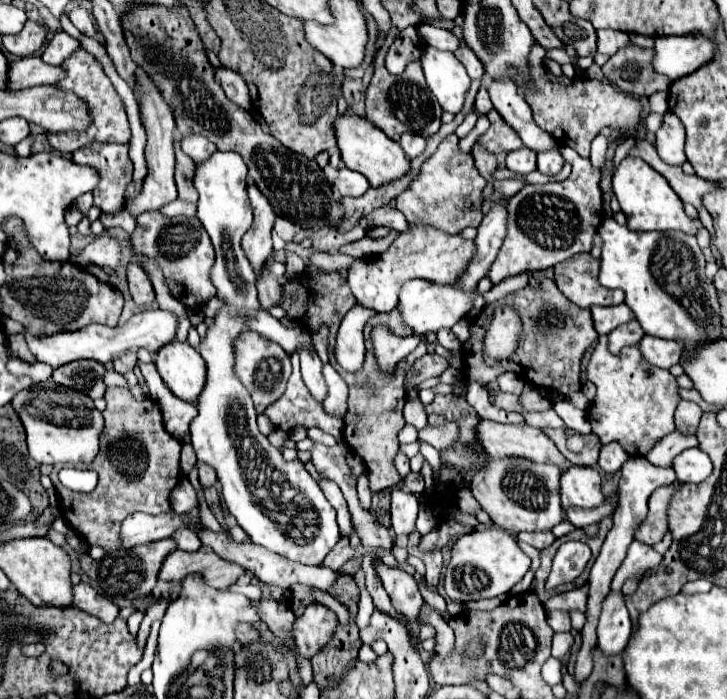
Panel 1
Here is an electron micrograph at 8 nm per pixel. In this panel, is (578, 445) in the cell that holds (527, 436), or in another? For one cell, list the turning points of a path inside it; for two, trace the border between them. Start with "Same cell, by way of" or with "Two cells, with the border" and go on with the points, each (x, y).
Two cells, with the border (543, 429), (548, 438), (551, 438), (552, 442), (559, 447), (559, 451), (566, 457), (566, 460), (571, 462), (571, 465)

